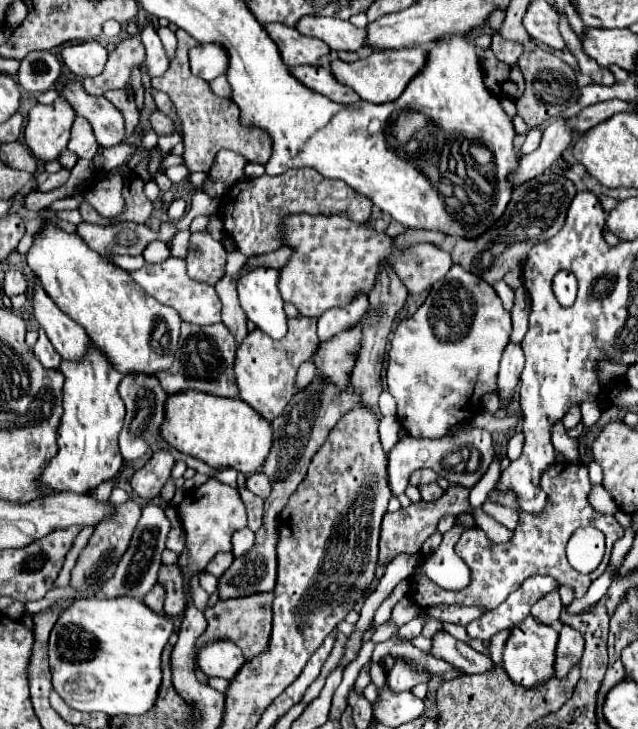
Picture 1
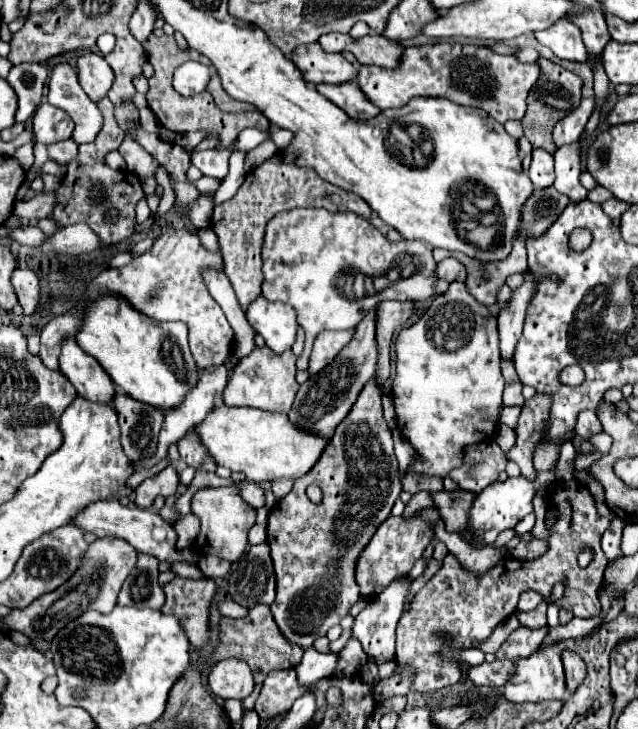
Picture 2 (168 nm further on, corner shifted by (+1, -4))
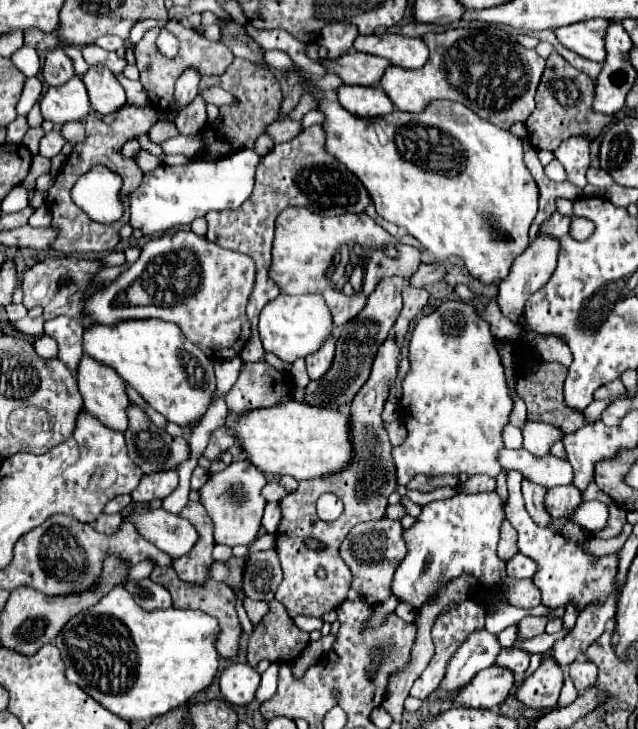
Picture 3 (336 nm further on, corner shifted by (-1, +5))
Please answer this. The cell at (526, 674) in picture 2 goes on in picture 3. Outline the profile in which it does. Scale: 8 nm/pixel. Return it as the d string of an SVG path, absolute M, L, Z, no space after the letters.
M542 658L540 668L516 690L516 698L530 708L554 706L558 702L562 682L562 668L558 668L552 658Z

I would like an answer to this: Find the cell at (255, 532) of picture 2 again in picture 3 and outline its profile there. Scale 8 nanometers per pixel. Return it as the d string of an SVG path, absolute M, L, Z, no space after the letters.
M270 502L270 504L266 504L264 516L262 516L262 526L266 528L266 532L274 534L274 532L278 530L280 518L282 518L282 512L280 512L280 504L278 504L278 502Z

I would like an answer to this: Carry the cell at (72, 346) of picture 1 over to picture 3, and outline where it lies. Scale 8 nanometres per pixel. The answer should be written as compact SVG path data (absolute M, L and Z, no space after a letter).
M84 356L78 368L78 384L84 398L84 410L98 418L106 428L126 432L128 396L124 390L124 380L108 366Z

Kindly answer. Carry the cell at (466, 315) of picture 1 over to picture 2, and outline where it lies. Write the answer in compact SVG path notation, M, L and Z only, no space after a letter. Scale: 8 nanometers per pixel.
M452 281L448 291L432 301L420 321L402 329L396 337L396 377L392 383L392 399L398 427L418 453L418 461L412 465L410 473L446 477L452 467L460 465L464 445L490 439L498 425L502 391L504 379L500 373L498 319L486 305L478 303L468 293L464 283Z

